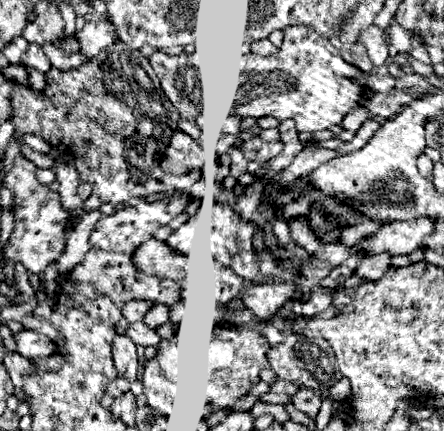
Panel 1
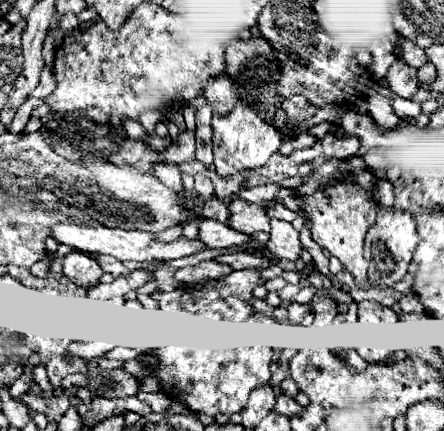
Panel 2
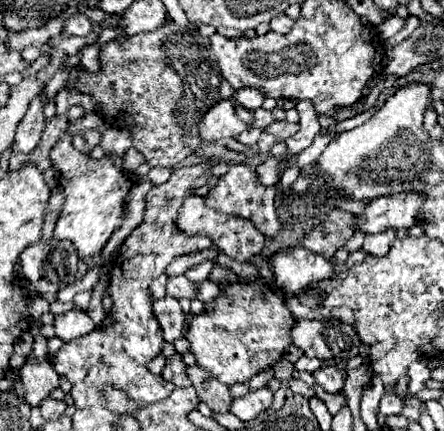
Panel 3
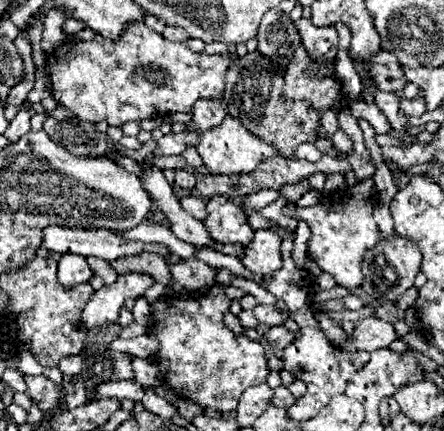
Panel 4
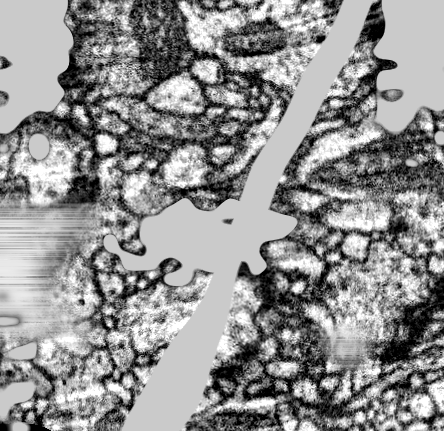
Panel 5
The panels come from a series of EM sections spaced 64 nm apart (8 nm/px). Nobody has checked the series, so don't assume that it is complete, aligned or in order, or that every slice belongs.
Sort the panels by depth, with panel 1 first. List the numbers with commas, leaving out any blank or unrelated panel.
1, 3, 5, 4, 2

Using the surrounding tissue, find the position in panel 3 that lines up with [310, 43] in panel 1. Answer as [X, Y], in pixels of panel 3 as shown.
[327, 12]

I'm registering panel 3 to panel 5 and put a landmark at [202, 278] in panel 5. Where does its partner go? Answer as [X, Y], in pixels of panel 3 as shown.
[258, 305]

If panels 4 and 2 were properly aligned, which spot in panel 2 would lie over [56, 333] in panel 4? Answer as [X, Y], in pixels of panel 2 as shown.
[60, 354]

